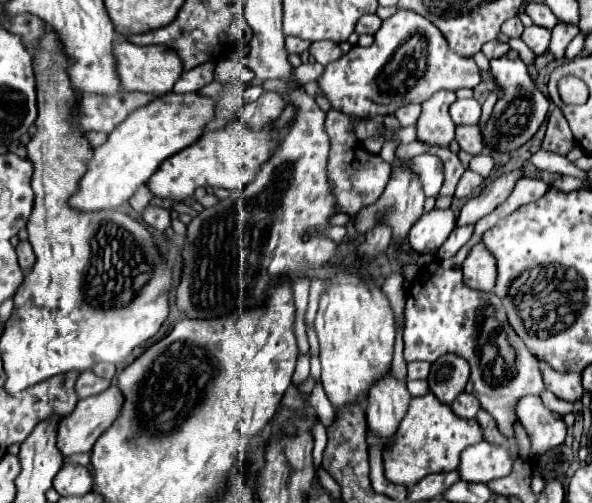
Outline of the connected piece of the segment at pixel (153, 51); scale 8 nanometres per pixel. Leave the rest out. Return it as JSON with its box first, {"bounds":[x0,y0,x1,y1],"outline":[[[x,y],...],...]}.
{"bounds":[113,40,183,96],"outline":[[[119,40],[119,42],[115,42],[113,52],[115,52],[117,64],[119,64],[121,84],[129,92],[163,96],[173,90],[175,82],[183,74],[183,60],[179,60],[179,54],[167,46],[135,46],[127,40]]]}

